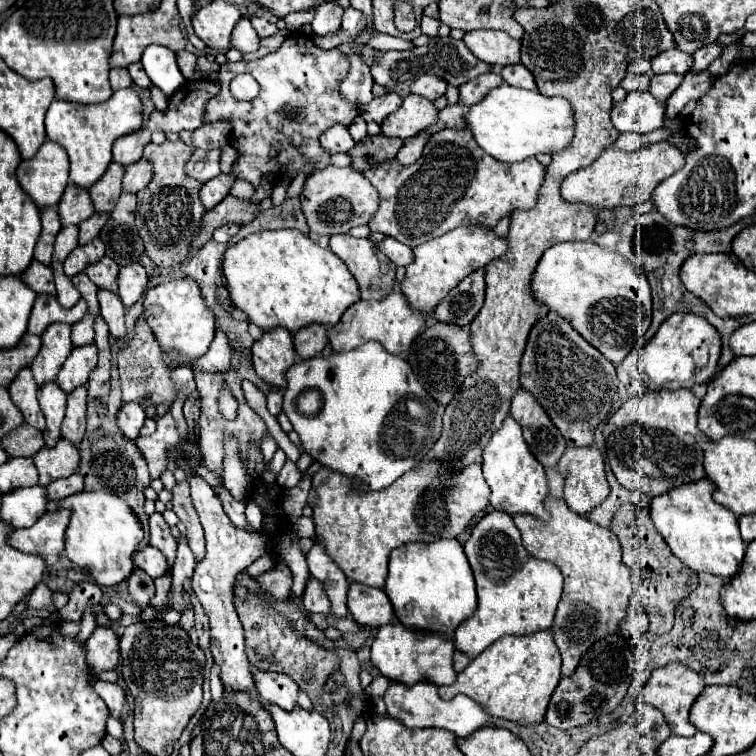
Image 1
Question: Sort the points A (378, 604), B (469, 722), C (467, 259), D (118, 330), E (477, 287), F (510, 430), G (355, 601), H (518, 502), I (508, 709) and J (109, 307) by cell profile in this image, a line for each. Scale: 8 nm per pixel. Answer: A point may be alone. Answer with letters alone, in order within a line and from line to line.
A G
B
C
D J
E
F H
I

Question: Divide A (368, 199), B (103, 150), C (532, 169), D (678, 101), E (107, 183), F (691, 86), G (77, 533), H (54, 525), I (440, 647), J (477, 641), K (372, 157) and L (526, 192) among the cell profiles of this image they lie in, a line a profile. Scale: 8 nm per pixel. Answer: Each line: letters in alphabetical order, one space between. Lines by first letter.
A
B
C L
D F
E
G
H
I
J
K

